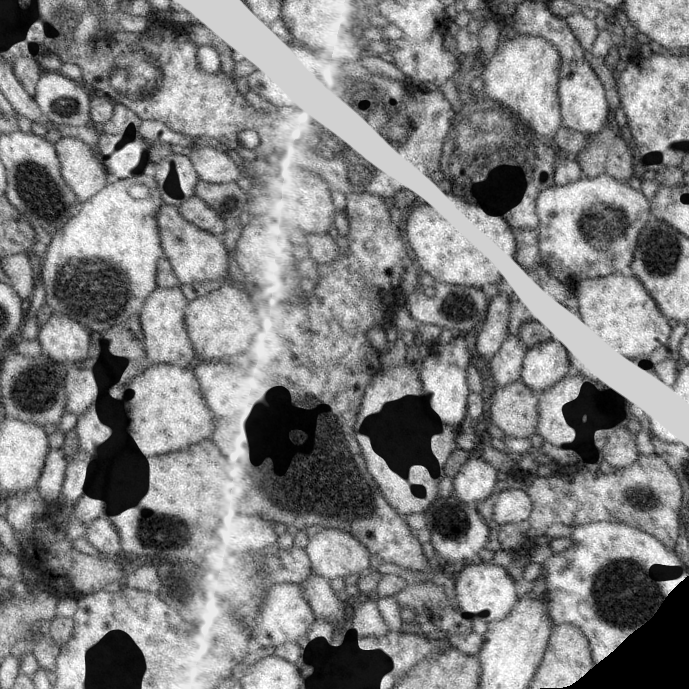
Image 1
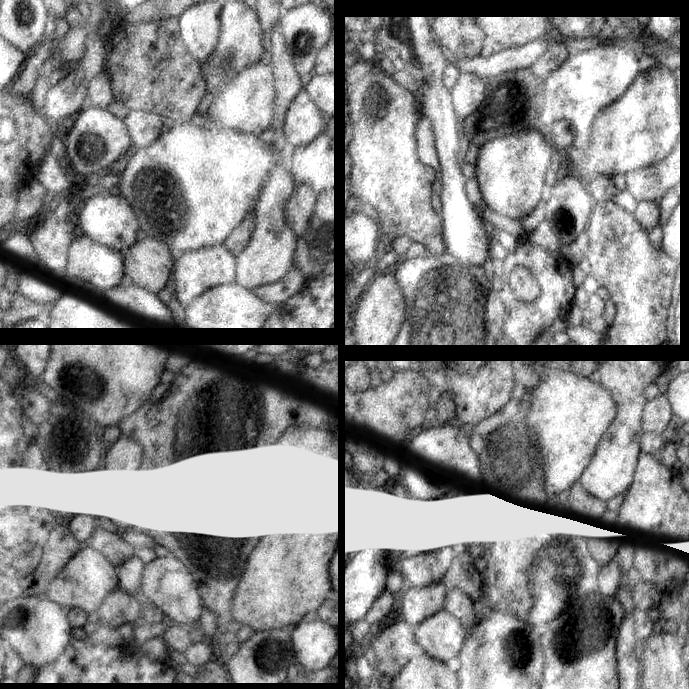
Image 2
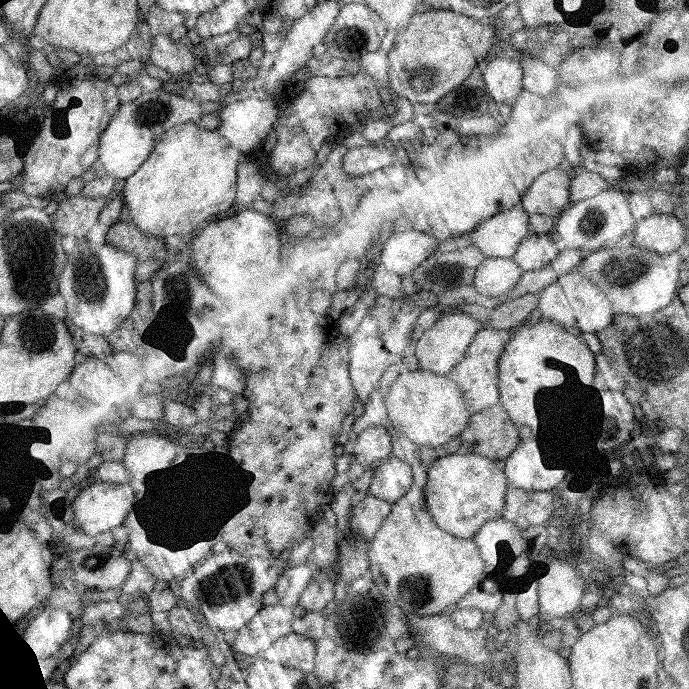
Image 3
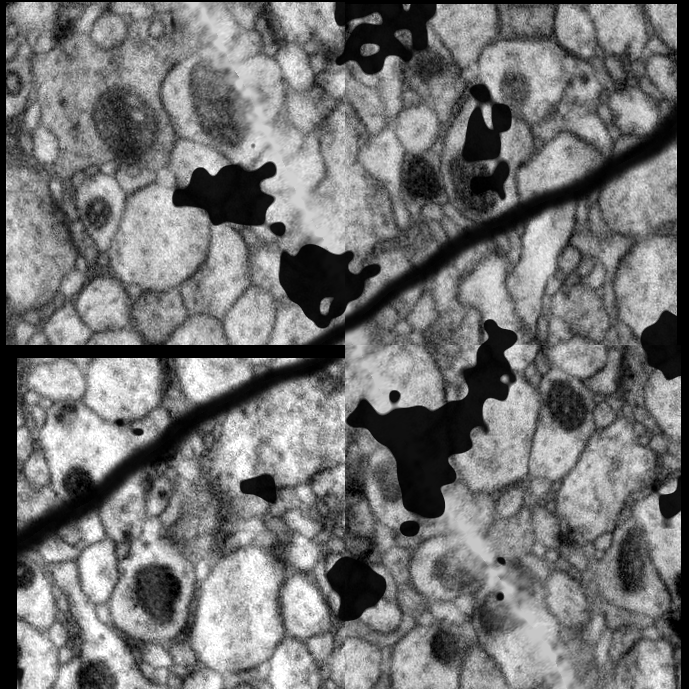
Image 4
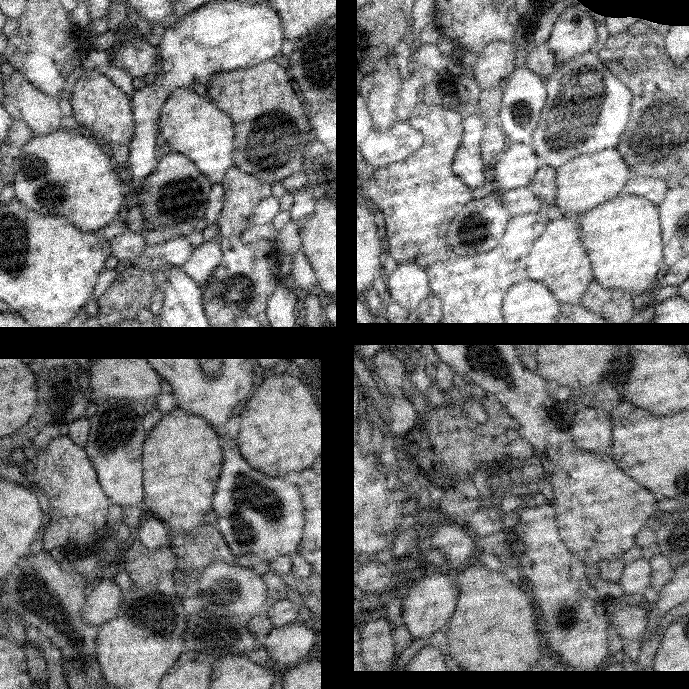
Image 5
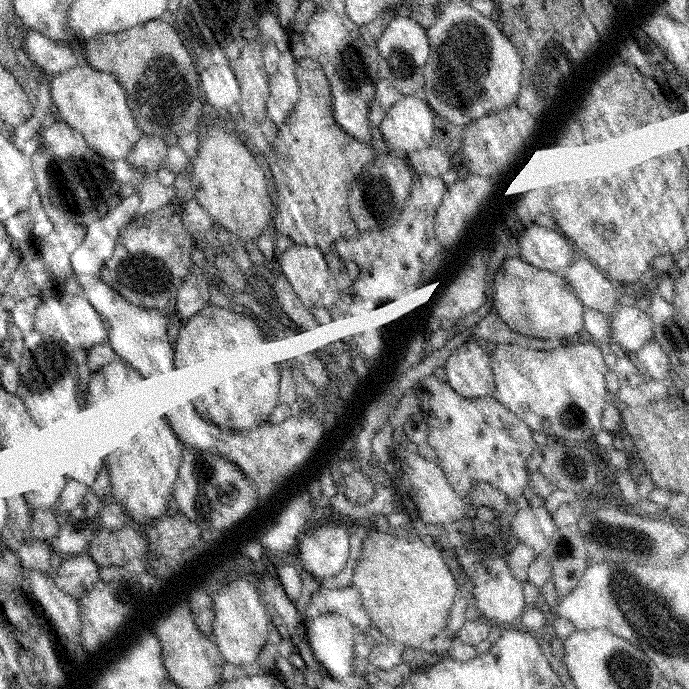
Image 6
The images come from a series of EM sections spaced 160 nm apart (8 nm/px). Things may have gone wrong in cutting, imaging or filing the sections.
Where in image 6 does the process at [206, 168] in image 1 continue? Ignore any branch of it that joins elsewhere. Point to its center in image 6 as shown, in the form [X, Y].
[305, 268]

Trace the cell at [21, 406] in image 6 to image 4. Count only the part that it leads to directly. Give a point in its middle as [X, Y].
[613, 468]

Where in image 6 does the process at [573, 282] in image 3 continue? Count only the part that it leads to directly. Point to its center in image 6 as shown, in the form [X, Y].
[495, 144]

